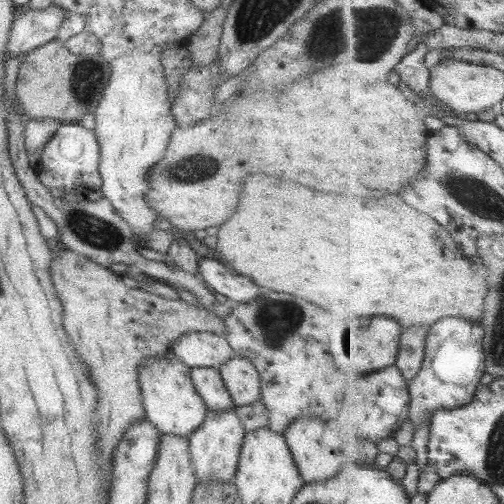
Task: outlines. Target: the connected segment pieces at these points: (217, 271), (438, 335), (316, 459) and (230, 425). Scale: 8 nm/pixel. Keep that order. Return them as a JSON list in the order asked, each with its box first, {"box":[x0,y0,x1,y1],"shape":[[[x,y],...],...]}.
[{"box":[198,256,259,304],"shape":[[[212,256],[199,257],[198,268],[199,279],[213,292],[225,296],[228,304],[248,303],[259,295],[249,276],[236,273]]]},{"box":[409,316,487,429],"shape":[[[460,316],[439,320],[430,327],[423,366],[419,374],[409,381],[409,418],[415,429],[419,424],[427,424],[436,410],[461,408],[473,402],[481,386],[481,378],[487,373],[484,340],[485,325]]]},{"box":[282,418,341,482],"shape":[[[297,418],[282,432],[299,476],[305,482],[327,480],[340,470],[341,460],[335,458],[333,450],[321,446],[325,426],[327,422],[319,418]]]},{"box":[188,408,245,482],"shape":[[[234,408],[209,410],[205,413],[201,424],[188,436],[190,462],[196,482],[233,481],[245,431]]]}]

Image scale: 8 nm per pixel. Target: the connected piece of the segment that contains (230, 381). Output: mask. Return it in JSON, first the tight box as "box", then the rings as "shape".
{"box":[217,355,260,407],"shape":[[[240,355],[231,356],[217,369],[235,407],[260,398],[258,371],[249,360]]]}

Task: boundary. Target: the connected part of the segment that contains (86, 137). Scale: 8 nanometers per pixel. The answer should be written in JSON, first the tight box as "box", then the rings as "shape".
{"box":[35,122,102,202],"shape":[[[73,122],[59,124],[47,138],[40,153],[40,159],[35,166],[36,177],[53,196],[67,202],[79,200],[93,202],[101,198],[102,181],[98,174],[99,145],[91,129],[84,128],[81,124],[73,125]]]}

